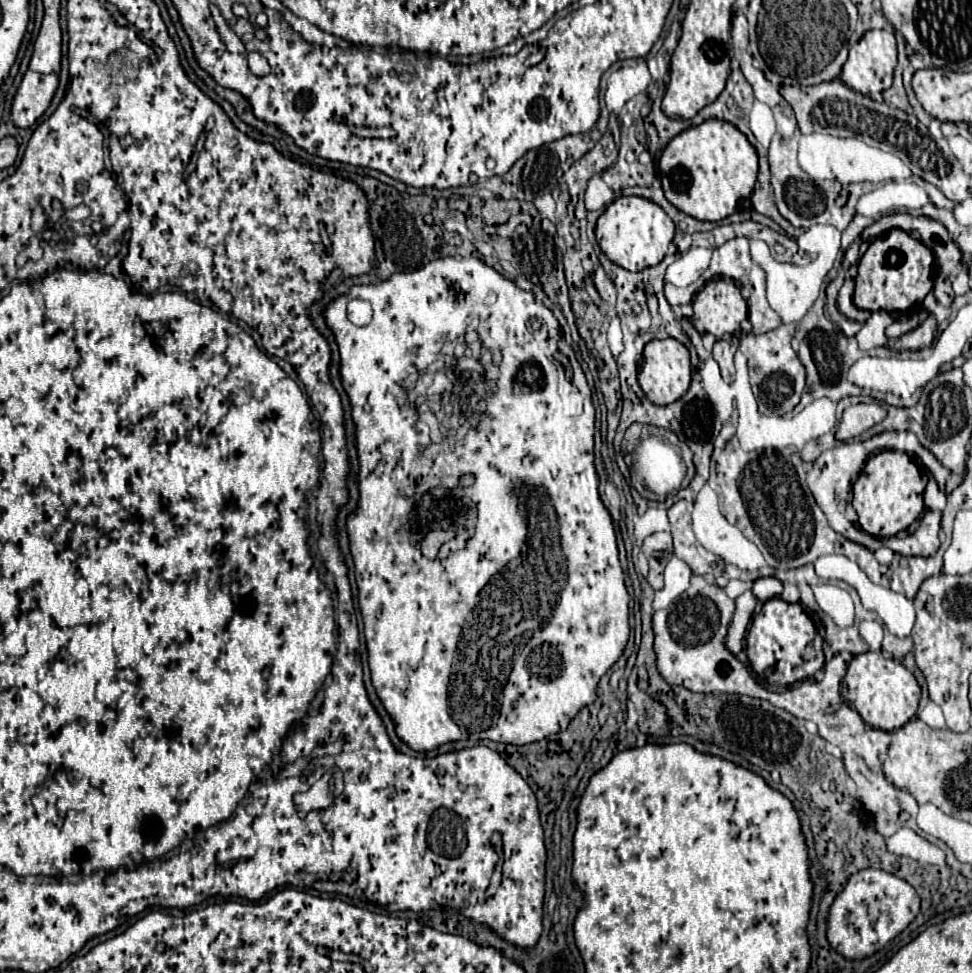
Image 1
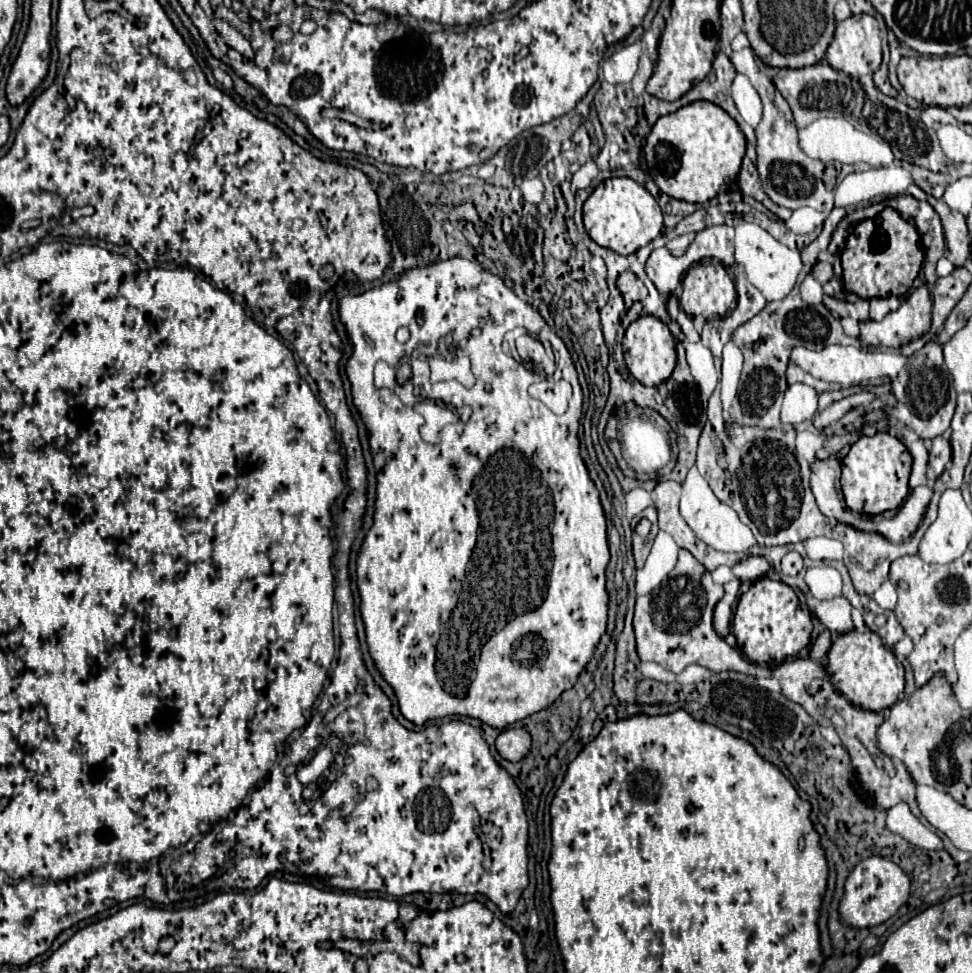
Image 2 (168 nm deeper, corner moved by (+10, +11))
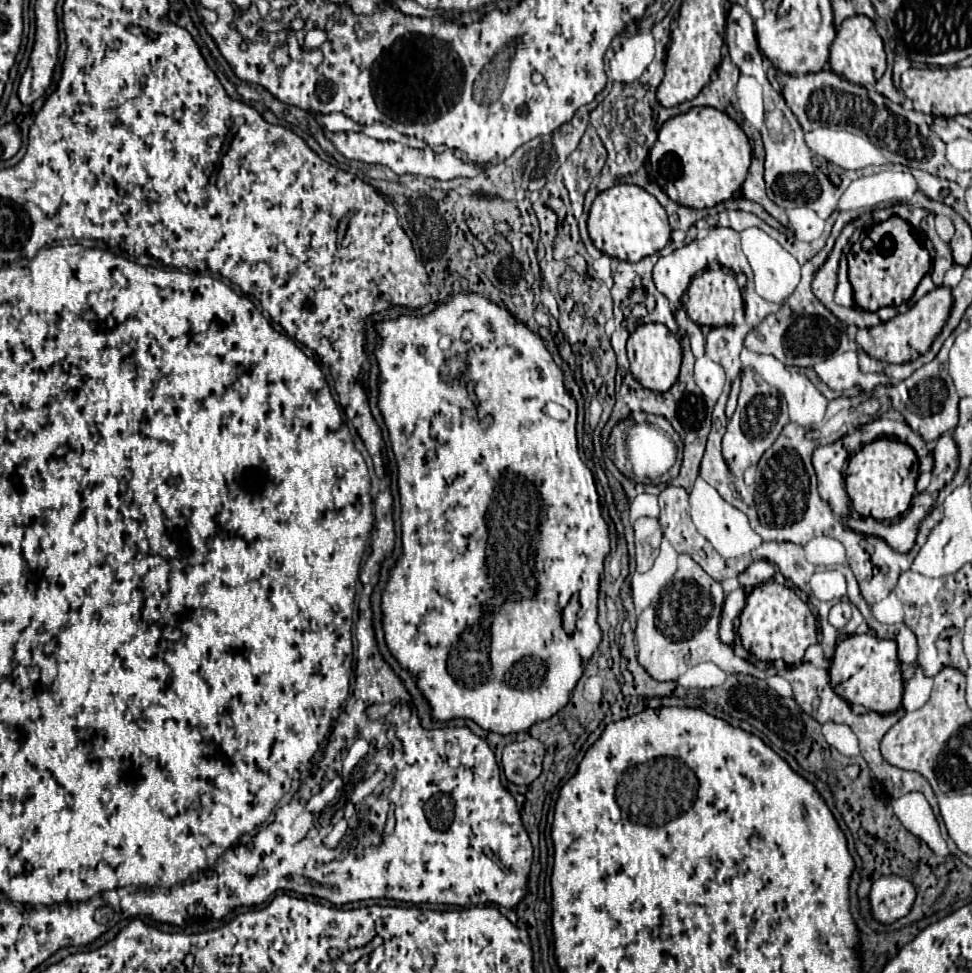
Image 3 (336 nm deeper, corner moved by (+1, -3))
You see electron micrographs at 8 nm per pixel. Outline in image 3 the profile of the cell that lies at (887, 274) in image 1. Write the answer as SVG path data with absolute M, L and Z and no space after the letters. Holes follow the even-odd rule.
M891 216L885 222L873 224L867 238L871 238L875 244L871 252L861 250L861 242L857 240L847 254L849 282L853 286L855 304L863 310L875 312L883 306L899 306L907 302L921 278L931 268L931 256L925 248L923 234L913 230L913 226L909 226L909 222L901 220L899 216Z

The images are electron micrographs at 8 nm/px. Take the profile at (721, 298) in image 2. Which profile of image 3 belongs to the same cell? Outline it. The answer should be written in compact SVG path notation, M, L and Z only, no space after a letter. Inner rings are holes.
M705 270L699 276L693 276L689 290L687 290L687 304L685 310L693 322L699 326L729 326L733 322L733 314L743 308L743 298L741 290L735 282L735 274L729 270Z

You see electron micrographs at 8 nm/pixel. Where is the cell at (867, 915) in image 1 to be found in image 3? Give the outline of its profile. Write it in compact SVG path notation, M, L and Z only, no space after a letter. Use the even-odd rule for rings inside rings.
M883 876L879 878L869 894L873 916L889 924L901 916L905 916L915 900L915 888L909 880L901 876Z

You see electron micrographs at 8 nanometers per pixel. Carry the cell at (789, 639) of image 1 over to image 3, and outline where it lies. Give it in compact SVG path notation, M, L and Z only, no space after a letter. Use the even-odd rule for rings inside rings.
M775 580L763 582L751 590L739 620L739 636L743 648L763 662L783 660L785 664L799 664L805 650L817 642L815 616L811 614L809 606L795 594L793 588L777 584Z

